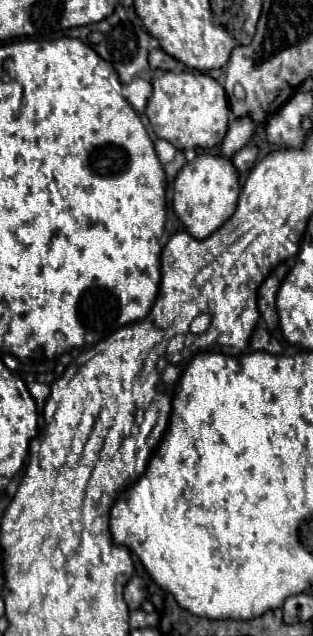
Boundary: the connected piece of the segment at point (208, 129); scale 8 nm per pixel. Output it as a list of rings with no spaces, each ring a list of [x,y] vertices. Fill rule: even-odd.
[[[167,71],[153,79],[153,95],[147,103],[149,123],[159,139],[169,141],[179,151],[211,149],[219,145],[229,127],[229,103],[225,89],[205,73]]]

